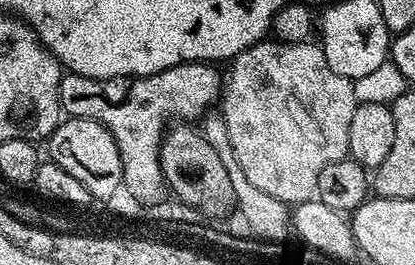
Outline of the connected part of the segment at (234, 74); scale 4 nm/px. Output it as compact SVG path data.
M313 41L269 42L257 43L233 58L229 79L227 75L219 96L219 110L225 118L231 149L235 149L235 158L243 173L247 173L247 181L279 201L296 205L316 196L319 173L327 165L335 165L335 161L348 156L351 117L355 117L358 102L353 80L331 69L321 45Z

